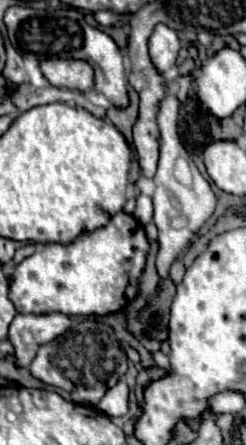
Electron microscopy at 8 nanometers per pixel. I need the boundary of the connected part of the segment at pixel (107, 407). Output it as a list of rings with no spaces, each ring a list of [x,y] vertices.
[[[118,380],[114,388],[106,392],[106,396],[100,400],[98,408],[108,416],[122,416],[128,412],[128,386],[124,380]]]

